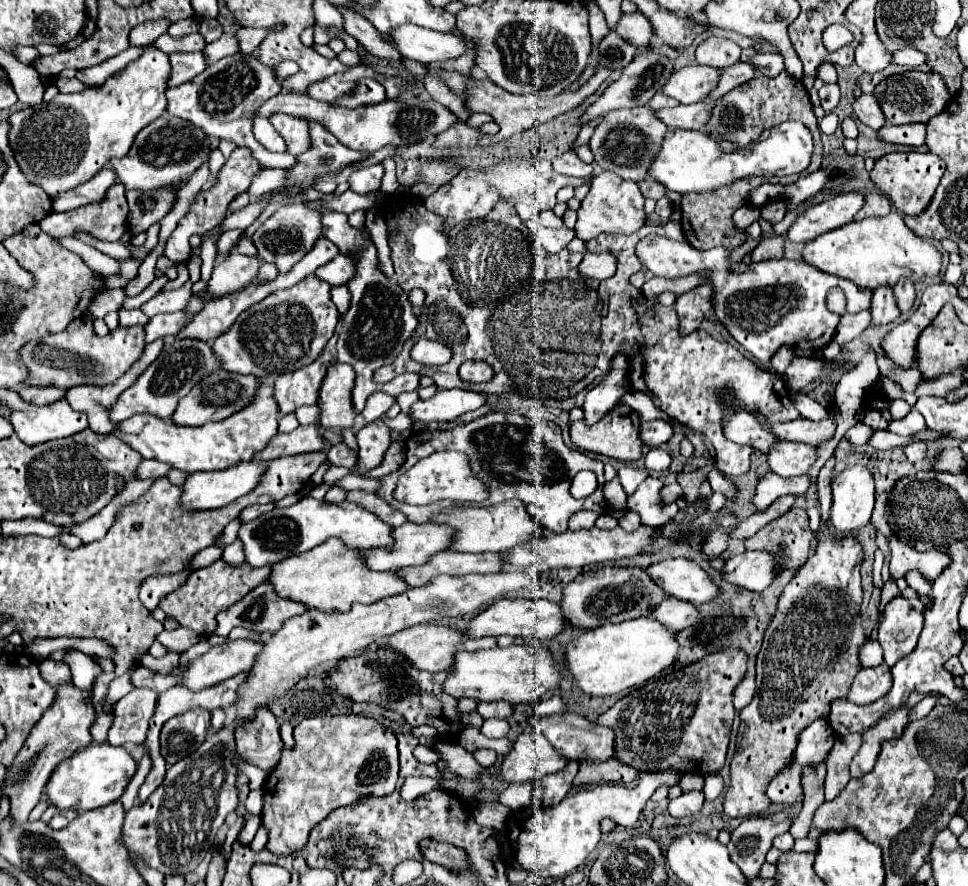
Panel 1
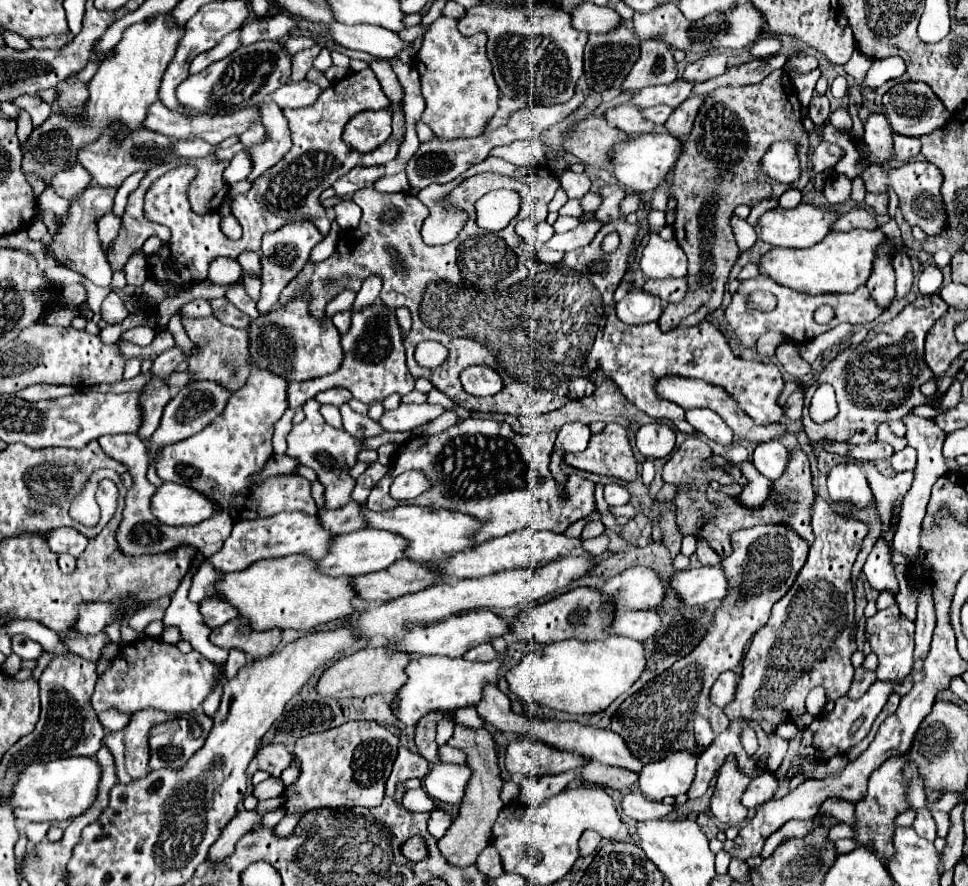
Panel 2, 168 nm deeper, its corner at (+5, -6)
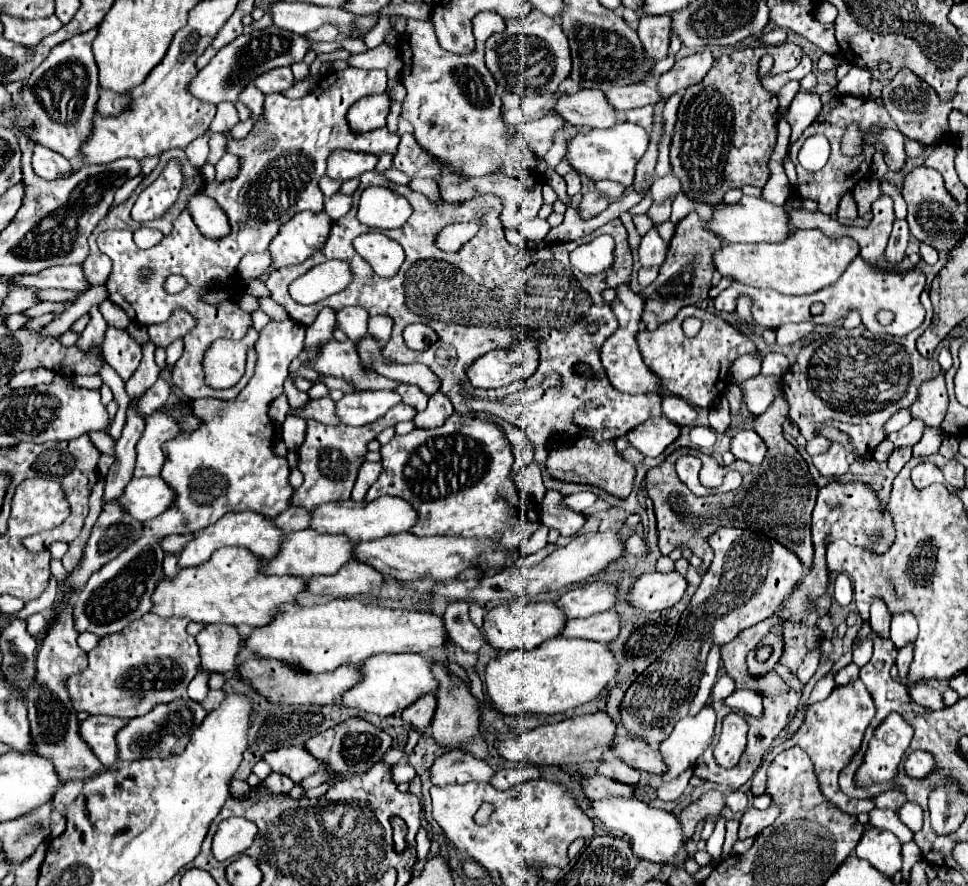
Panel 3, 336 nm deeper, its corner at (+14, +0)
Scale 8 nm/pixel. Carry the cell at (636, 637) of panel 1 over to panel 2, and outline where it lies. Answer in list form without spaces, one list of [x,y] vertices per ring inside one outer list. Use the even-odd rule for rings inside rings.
[[[611,635],[603,641],[579,641],[567,639],[549,643],[543,651],[527,653],[519,665],[507,671],[509,689],[525,703],[537,701],[545,707],[553,707],[567,713],[599,713],[607,709],[621,693],[625,693],[645,671],[645,645],[625,635]]]

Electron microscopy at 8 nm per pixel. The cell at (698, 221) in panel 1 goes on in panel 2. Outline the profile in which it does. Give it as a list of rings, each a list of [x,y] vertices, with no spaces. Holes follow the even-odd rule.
[[[783,69],[773,71],[757,85],[719,87],[701,105],[691,137],[685,143],[685,157],[677,163],[673,185],[669,189],[669,197],[677,201],[673,233],[689,257],[689,291],[681,303],[667,305],[663,309],[659,319],[659,327],[663,331],[671,331],[679,325],[699,325],[709,313],[721,307],[729,271],[739,257],[735,233],[729,223],[735,207],[753,207],[763,199],[777,199],[789,189],[789,185],[781,185],[779,181],[773,181],[771,185],[769,177],[761,177],[757,173],[761,153],[765,153],[765,149],[779,139],[797,141],[801,179],[793,183],[793,189],[801,191],[811,179],[809,133],[801,123],[801,103],[797,91]]]

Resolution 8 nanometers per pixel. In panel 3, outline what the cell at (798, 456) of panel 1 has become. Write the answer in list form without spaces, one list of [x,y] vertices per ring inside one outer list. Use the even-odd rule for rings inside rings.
[[[754,429],[738,431],[730,441],[730,451],[736,459],[742,459],[750,465],[760,465],[764,455],[766,455],[764,441],[756,435]]]

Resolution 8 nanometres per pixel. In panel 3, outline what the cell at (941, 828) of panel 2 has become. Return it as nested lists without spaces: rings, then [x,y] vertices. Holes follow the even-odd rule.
[[[904,803],[898,809],[898,817],[912,833],[922,829],[922,809],[916,803]]]

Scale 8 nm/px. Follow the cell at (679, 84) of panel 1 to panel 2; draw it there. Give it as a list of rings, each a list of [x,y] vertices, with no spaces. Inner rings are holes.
[[[677,79],[669,85],[657,85],[657,87],[645,87],[639,93],[635,93],[631,97],[631,103],[645,109],[645,107],[653,107],[653,105],[669,105],[669,107],[679,107],[693,91],[691,81],[685,79]]]

